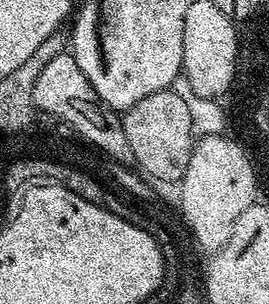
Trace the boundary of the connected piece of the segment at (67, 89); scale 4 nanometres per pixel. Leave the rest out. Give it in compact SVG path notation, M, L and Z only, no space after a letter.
M71 53L54 57L40 73L34 85L34 98L40 107L48 108L58 115L63 115L63 124L67 125L85 144L108 155L109 160L120 164L131 164L130 141L126 141L124 120L111 107L107 107L94 93L86 73L78 69L78 61Z

